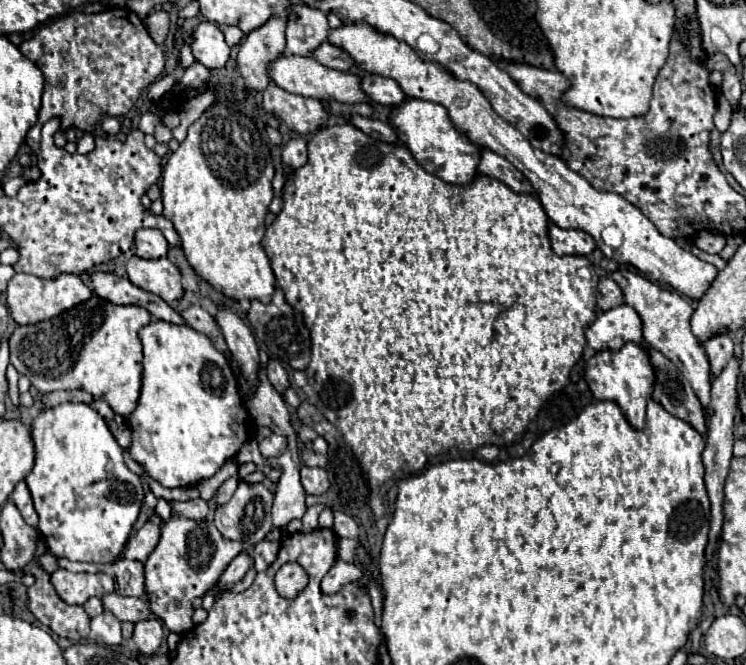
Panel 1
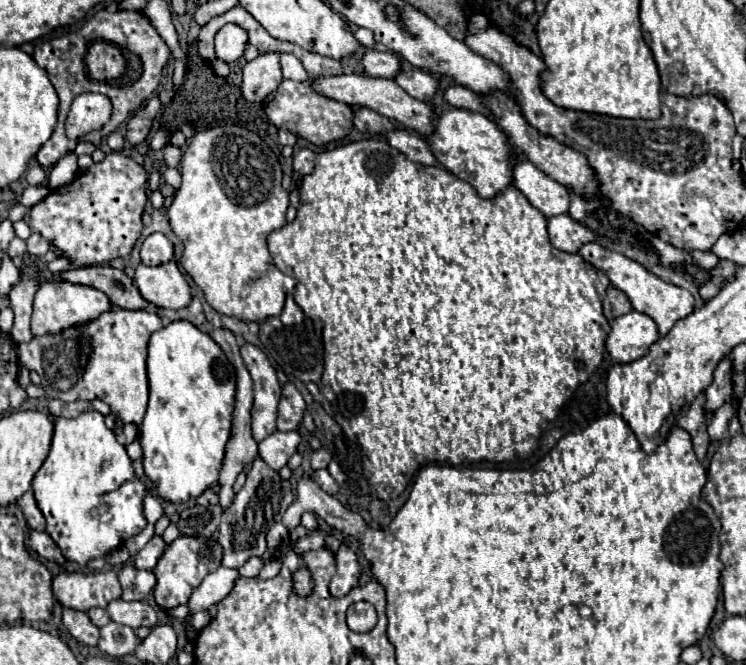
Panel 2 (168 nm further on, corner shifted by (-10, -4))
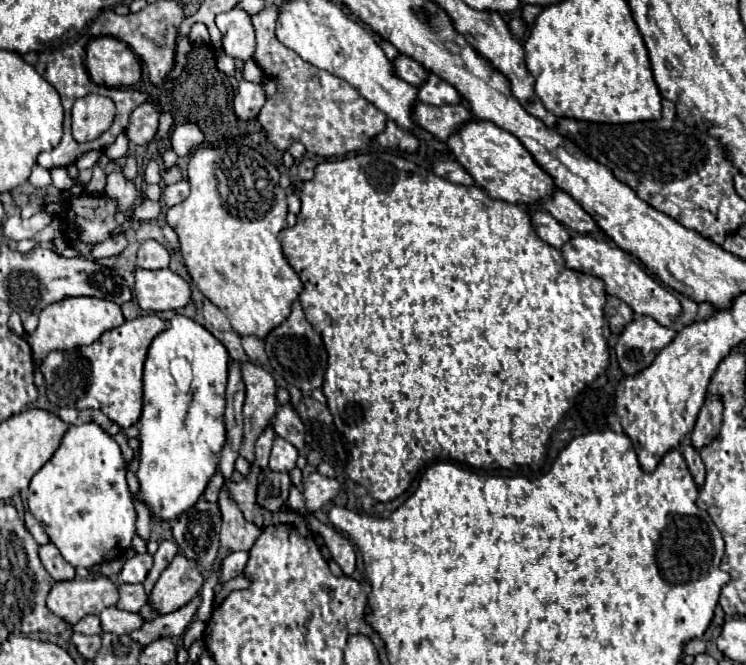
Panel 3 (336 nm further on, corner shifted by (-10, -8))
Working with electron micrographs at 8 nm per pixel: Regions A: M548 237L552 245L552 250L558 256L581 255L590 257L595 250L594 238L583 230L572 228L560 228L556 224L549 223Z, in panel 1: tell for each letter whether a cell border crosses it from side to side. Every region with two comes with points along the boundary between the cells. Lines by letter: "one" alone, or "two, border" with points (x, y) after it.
A: one

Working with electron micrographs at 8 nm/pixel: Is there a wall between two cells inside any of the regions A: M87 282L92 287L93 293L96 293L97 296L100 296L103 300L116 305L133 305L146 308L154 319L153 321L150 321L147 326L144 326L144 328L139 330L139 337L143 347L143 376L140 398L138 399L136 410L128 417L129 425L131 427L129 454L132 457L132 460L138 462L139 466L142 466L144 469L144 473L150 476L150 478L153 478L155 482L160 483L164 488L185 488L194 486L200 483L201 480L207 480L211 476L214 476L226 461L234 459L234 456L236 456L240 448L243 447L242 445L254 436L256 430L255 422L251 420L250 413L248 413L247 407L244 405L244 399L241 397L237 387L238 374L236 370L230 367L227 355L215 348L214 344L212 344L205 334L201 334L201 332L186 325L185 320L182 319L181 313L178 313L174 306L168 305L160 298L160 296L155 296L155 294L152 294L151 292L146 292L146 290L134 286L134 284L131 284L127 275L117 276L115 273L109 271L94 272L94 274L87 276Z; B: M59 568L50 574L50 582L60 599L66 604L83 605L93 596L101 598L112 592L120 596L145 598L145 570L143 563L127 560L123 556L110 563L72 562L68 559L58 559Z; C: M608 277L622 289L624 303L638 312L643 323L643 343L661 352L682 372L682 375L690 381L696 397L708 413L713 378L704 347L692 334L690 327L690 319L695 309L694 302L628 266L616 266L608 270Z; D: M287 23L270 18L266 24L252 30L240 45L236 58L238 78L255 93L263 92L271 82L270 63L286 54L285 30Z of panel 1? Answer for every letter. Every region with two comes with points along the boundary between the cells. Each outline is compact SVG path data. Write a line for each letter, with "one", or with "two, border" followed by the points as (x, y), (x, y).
A: two, border (154, 320), (161, 319), (172, 323), (184, 324)
B: two, border (60, 567), (75, 572), (107, 572), (113, 577), (115, 591)
C: one
D: one

